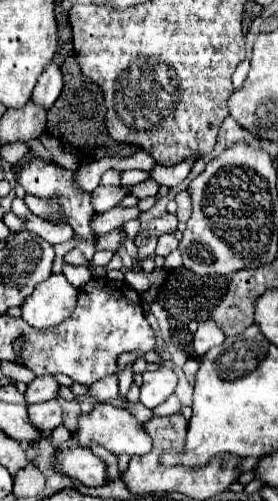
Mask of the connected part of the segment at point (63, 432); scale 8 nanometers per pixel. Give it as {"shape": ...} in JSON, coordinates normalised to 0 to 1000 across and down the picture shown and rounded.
{"shape":[[[209,850],[209,854],[194,854],[187,858],[187,866],[180,866],[180,882],[194,886],[194,890],[223,890],[223,886],[237,886],[245,878],[252,878],[252,858],[237,854],[237,850]]]}

